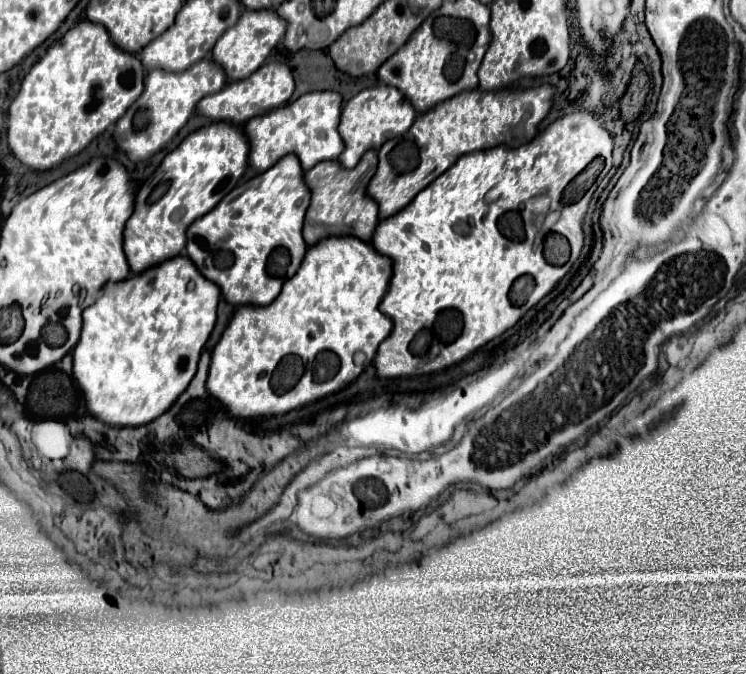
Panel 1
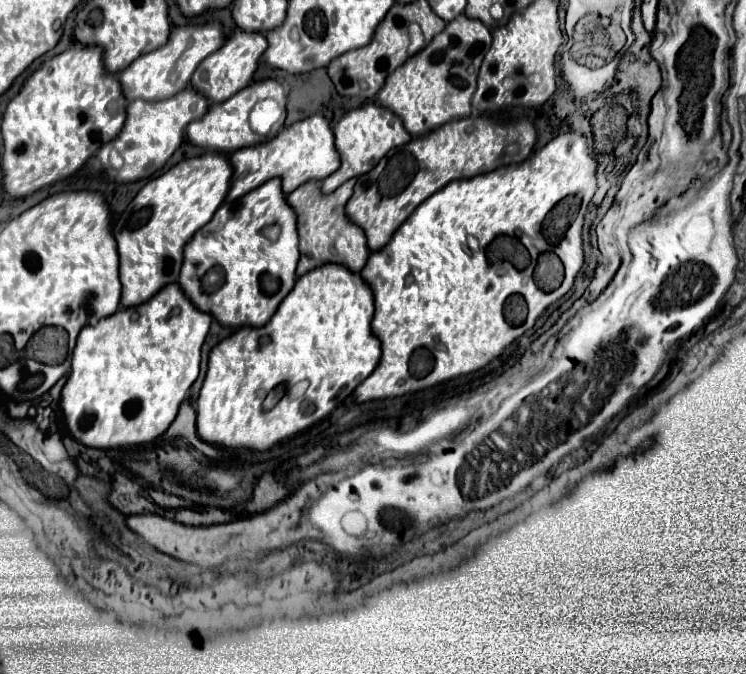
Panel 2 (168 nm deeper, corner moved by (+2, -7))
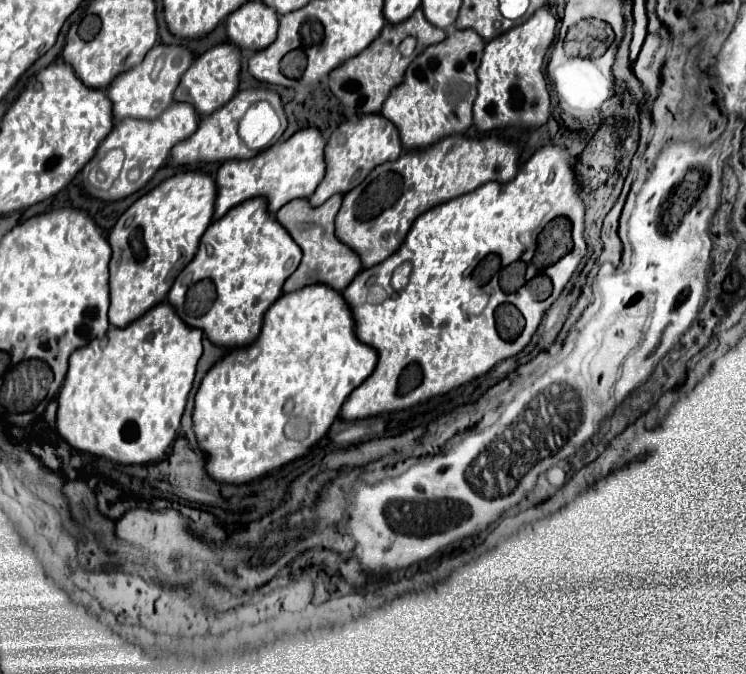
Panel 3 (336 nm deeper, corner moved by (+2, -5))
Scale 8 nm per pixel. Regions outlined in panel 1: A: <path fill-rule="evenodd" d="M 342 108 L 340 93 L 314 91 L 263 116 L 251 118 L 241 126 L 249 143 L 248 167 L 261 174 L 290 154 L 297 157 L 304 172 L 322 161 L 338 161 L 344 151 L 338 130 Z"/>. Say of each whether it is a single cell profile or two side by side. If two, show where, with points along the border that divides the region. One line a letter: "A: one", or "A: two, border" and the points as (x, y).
A: one

